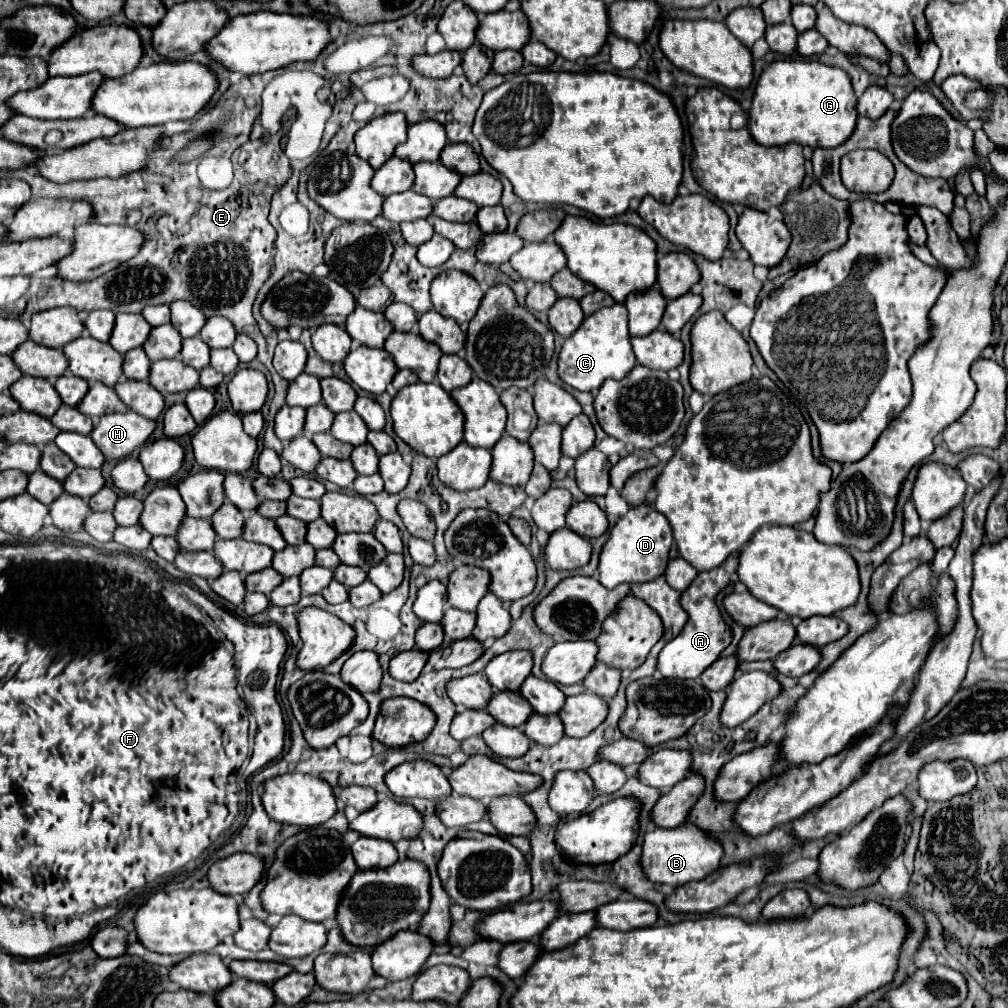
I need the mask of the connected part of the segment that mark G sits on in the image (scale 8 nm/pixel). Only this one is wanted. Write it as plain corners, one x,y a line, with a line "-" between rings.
776,60
762,70
756,82
748,128
762,146
796,142
812,148
836,148
848,140
856,126
856,102
850,76
844,70
822,62

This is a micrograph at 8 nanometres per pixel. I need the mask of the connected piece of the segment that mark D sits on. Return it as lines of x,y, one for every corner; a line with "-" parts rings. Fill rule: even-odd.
642,504
642,506
634,506
626,516
622,516
610,530
610,536
600,552
600,560
598,560
598,580
602,586
606,588
616,588
618,584
634,584
634,582
644,582
644,580
654,580
658,576
662,576
666,572
668,566
668,552
672,546
672,530
668,528
668,520
664,520
664,516
660,516
660,512
652,510
650,506

